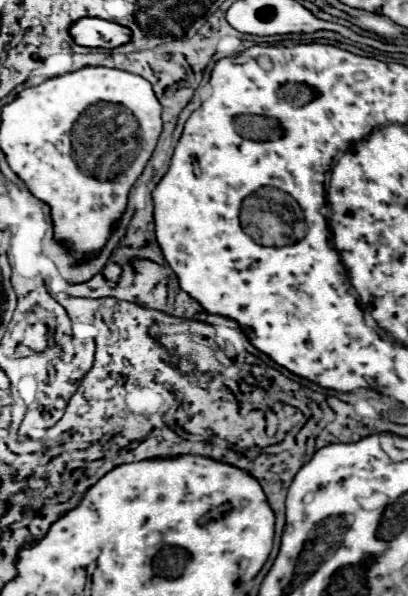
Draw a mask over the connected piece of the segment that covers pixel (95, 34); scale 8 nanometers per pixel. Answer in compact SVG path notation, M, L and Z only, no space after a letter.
M80 18L72 24L70 34L76 44L90 48L116 48L130 42L130 28L120 26L116 22L108 22L102 18Z

